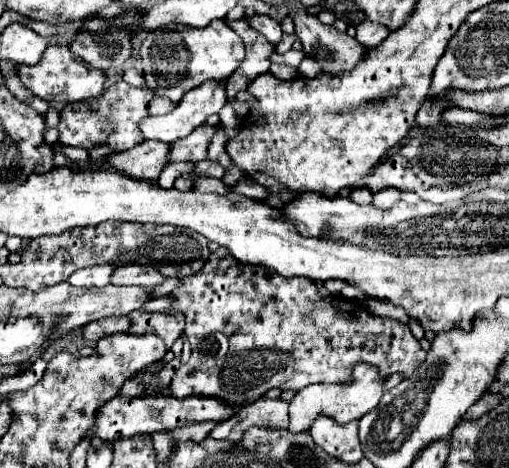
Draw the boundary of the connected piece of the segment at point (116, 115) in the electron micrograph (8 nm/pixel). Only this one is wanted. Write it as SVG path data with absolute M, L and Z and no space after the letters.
M125 82L111 84L97 100L85 100L81 104L65 104L61 110L59 122L59 142L67 146L79 146L91 150L93 146L107 144L117 152L133 148L133 144L143 142L143 134L137 128L137 122L147 116L147 104L153 98L153 92L147 88L133 88Z

